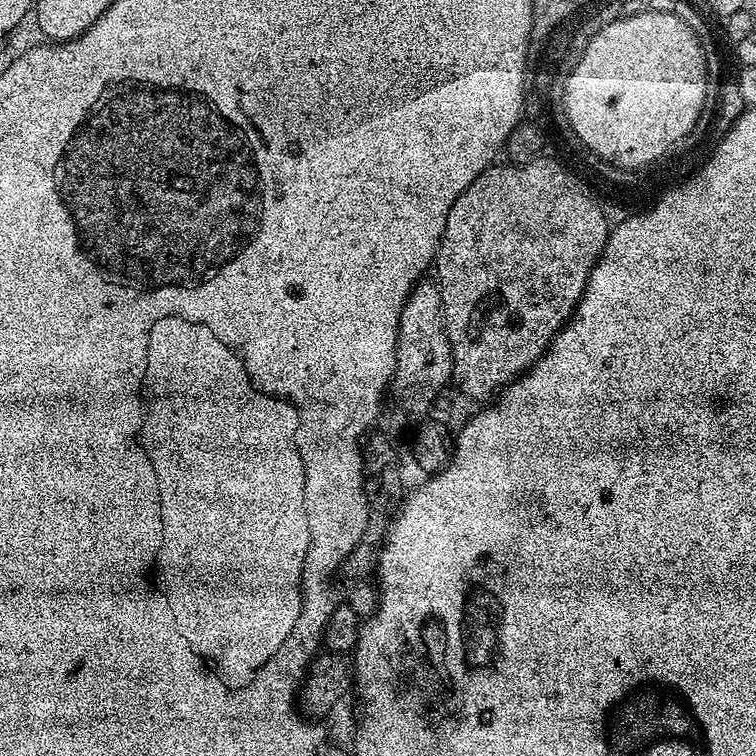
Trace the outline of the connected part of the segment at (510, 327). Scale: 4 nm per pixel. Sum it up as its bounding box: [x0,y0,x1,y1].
[434,164,609,396]

